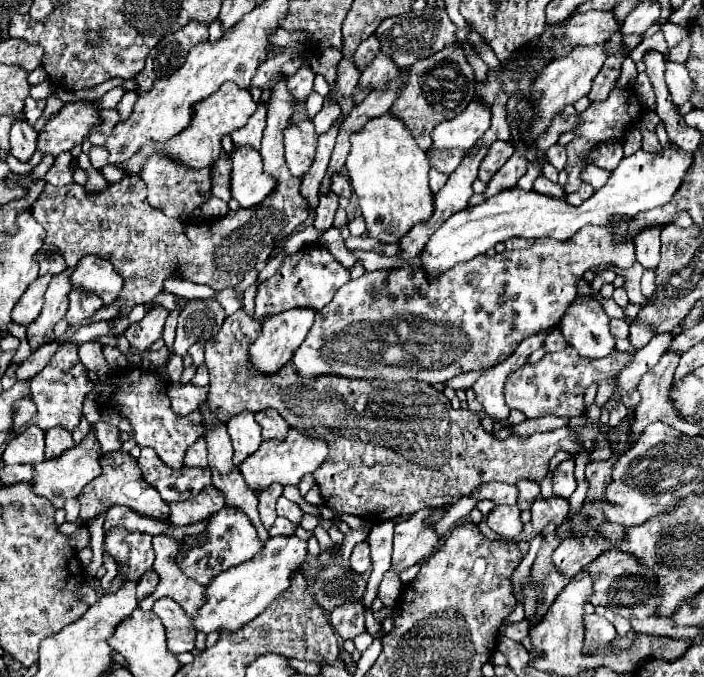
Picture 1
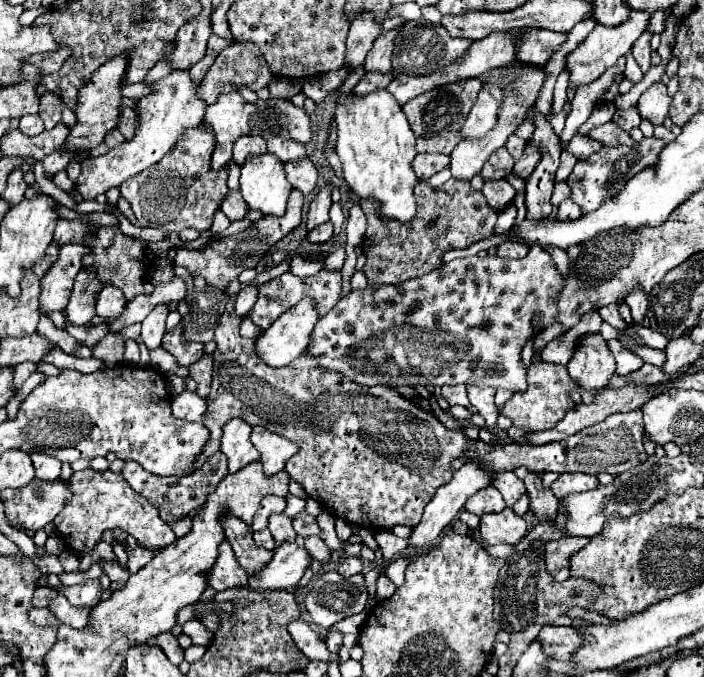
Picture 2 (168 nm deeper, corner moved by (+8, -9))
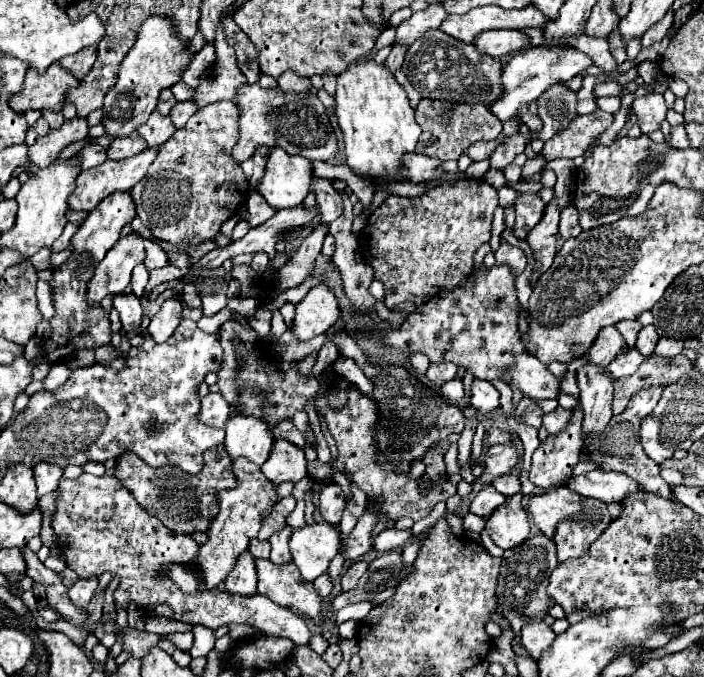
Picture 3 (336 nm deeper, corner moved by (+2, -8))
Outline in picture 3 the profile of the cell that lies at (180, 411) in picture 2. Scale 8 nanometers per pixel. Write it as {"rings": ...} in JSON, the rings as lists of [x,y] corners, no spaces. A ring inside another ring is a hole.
{"rings":[[[207,394],[201,398],[199,420],[213,428],[223,428],[227,418],[231,416],[231,406],[225,402],[221,394]]]}

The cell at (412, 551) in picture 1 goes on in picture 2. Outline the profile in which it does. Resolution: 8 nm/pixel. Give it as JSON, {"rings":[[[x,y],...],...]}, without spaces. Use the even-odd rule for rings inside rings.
{"rings":[[[467,461],[467,463],[453,475],[453,479],[451,479],[447,485],[443,485],[441,489],[437,489],[435,497],[433,497],[433,499],[429,501],[429,505],[425,507],[425,513],[423,513],[421,523],[413,527],[413,533],[411,533],[411,537],[409,537],[413,549],[419,551],[419,549],[423,549],[423,547],[433,547],[433,545],[437,543],[439,535],[443,533],[443,529],[459,515],[459,511],[461,511],[461,507],[465,505],[465,501],[467,501],[473,493],[477,493],[479,489],[485,489],[487,485],[491,485],[493,479],[495,479],[495,477],[489,475],[489,473],[485,473],[475,461]]]}

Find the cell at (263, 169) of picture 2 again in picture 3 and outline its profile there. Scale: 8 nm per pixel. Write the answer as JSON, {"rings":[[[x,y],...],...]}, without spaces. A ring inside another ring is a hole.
{"rings":[[[273,148],[267,154],[267,168],[263,180],[251,190],[261,192],[261,196],[275,210],[279,208],[295,208],[301,204],[309,192],[311,182],[311,164],[303,156],[287,154],[281,148]]]}

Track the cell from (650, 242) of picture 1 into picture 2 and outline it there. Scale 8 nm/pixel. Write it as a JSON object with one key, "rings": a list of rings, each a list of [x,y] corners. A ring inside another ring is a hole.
{"rings":[[[633,289],[633,293],[629,293],[625,303],[631,309],[633,325],[645,325],[645,319],[647,319],[645,317],[645,313],[647,313],[647,297],[641,293],[641,289]]]}

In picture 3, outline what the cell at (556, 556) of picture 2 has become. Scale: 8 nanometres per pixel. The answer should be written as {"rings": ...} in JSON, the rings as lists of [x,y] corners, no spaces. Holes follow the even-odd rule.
{"rings":[[[587,498],[583,500],[583,504],[593,504],[593,512],[583,512],[575,522],[561,522],[557,534],[553,536],[559,562],[565,562],[567,558],[585,556],[591,542],[597,540],[597,536],[611,522],[607,504],[603,504],[601,500]]]}

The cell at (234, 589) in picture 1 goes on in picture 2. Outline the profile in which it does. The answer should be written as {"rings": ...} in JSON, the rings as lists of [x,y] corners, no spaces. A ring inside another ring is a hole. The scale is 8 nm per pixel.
{"rings":[[[285,543],[275,547],[273,559],[269,565],[261,571],[261,577],[249,577],[249,583],[245,587],[255,591],[267,591],[267,589],[295,589],[303,573],[311,567],[313,557],[305,547],[299,547],[297,543]]]}

